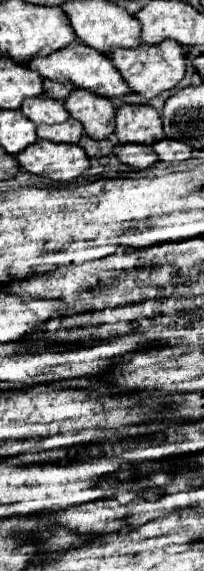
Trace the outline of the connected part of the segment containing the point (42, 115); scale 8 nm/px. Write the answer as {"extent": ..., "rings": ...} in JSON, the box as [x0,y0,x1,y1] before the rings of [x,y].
{"extent":[20,97,70,125],"rings":[[[50,97],[26,99],[20,109],[36,125],[40,125],[40,123],[62,123],[70,117],[68,111],[64,109],[64,103],[50,99]]]}

